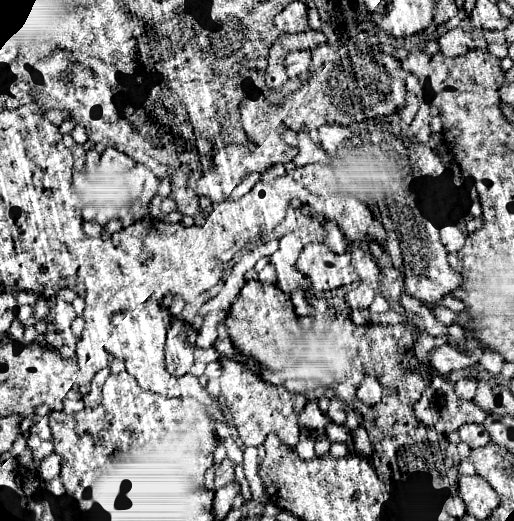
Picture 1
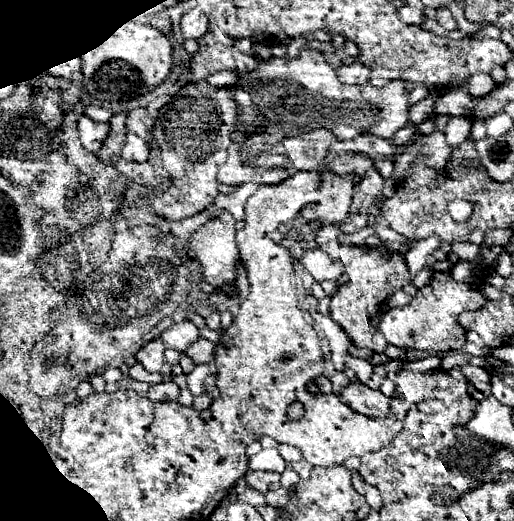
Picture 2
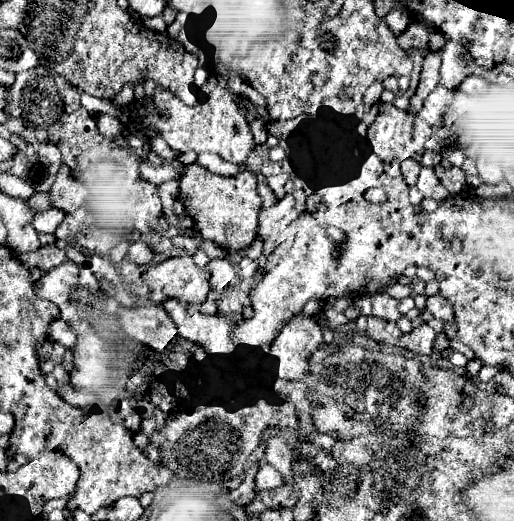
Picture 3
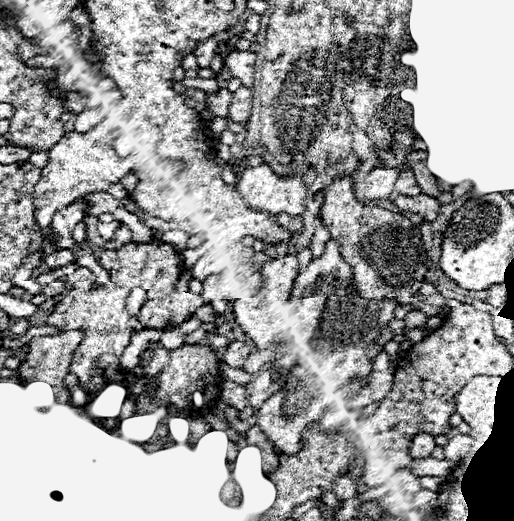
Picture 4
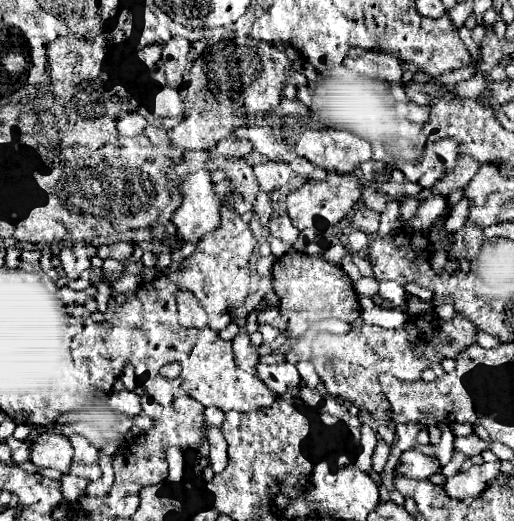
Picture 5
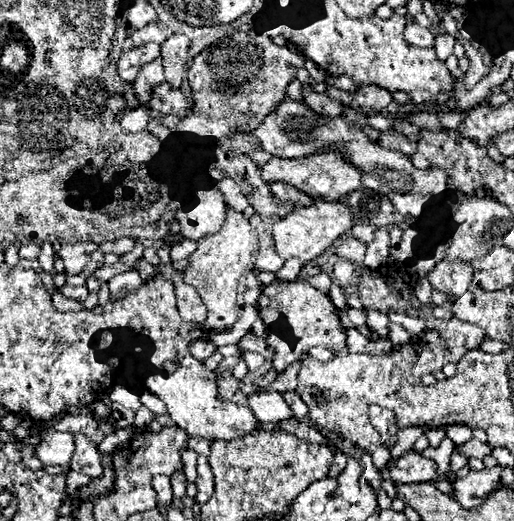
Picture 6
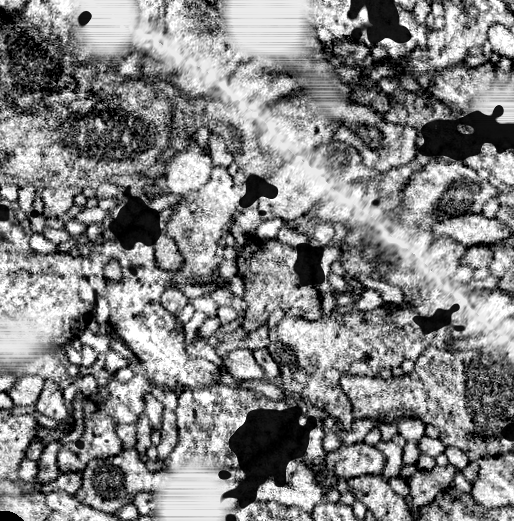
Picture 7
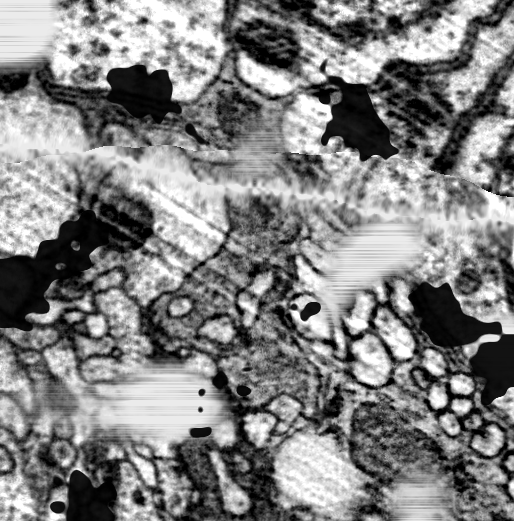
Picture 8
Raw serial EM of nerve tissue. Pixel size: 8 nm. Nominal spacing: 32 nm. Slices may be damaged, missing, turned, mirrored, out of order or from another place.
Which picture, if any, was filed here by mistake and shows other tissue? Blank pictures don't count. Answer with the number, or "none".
8

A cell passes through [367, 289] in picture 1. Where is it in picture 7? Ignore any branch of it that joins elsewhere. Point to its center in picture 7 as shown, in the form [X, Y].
[334, 211]

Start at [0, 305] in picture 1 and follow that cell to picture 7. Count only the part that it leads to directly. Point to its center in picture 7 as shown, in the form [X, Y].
[51, 403]

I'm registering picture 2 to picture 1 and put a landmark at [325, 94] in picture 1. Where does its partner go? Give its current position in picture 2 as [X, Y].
[189, 163]

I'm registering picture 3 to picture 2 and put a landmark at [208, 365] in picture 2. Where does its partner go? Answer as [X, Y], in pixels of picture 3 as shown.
[391, 289]

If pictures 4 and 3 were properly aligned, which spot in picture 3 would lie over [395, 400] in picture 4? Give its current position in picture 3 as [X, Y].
[51, 403]

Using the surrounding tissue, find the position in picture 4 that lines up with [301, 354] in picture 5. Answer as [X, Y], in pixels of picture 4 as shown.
[80, 256]

